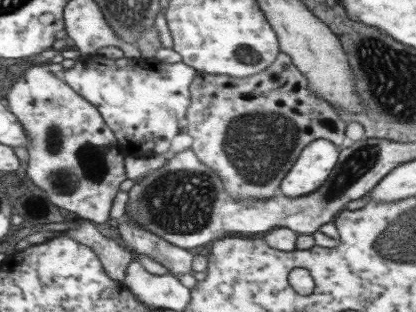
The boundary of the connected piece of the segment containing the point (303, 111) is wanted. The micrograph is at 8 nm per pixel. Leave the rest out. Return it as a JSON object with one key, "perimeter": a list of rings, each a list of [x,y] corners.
{"perimeter":[[[279,52],[276,60],[249,77],[234,78],[226,74],[196,72],[190,85],[190,108],[186,114],[184,133],[192,137],[189,150],[197,159],[212,169],[214,176],[233,198],[241,201],[257,201],[278,194],[282,178],[297,160],[298,154],[310,142],[326,140],[338,146],[344,140],[344,122],[332,112],[332,106],[324,98],[313,93],[305,75],[297,69],[288,54]]]}

